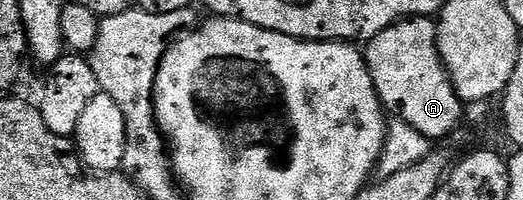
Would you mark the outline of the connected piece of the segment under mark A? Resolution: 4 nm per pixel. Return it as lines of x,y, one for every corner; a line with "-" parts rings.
417,16
390,24
381,34
366,41
367,69
373,78
375,93
394,119
409,122
413,130
439,142
454,130
465,116
465,104
455,92
435,44
434,19

